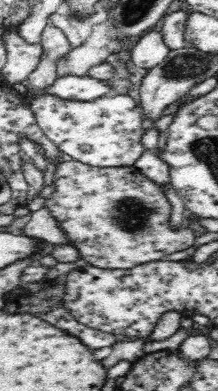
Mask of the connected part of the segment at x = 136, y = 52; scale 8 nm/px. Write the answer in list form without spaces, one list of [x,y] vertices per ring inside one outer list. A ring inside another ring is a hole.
[[[147,31],[129,51],[130,62],[139,68],[151,70],[165,62],[170,47],[163,40],[161,31]]]

